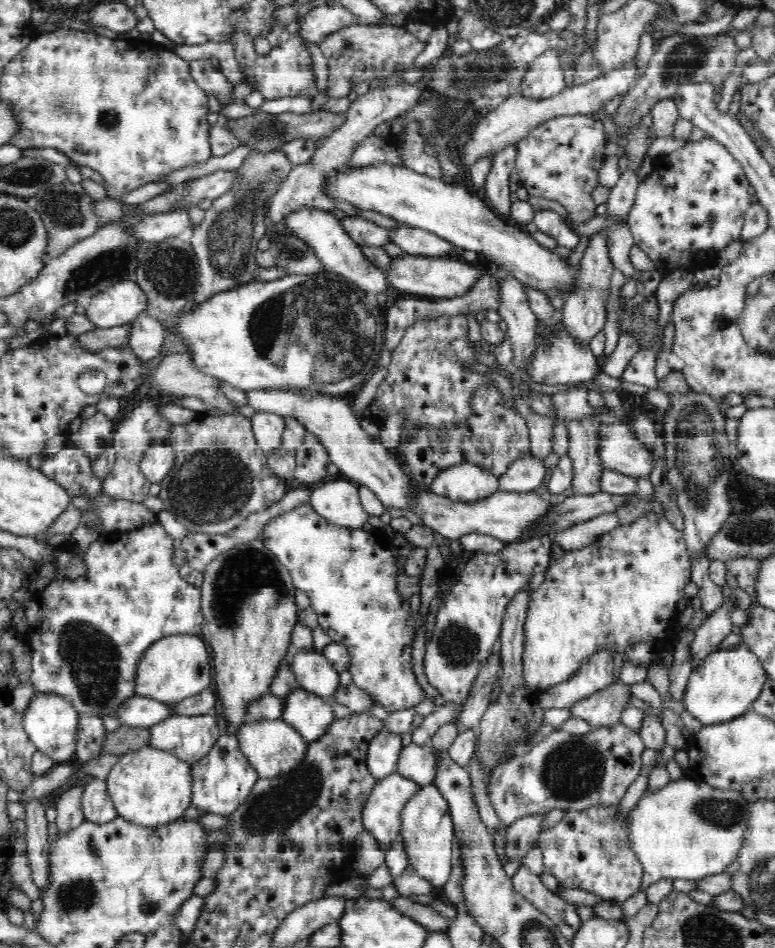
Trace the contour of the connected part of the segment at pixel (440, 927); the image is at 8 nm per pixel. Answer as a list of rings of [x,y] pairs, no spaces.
[[[409,897],[394,898],[389,902],[394,908],[400,909],[406,916],[413,917],[430,932],[447,932],[452,921],[435,911],[431,906],[412,902]]]

